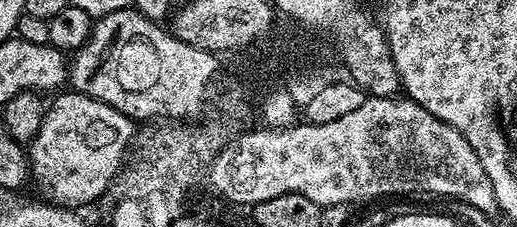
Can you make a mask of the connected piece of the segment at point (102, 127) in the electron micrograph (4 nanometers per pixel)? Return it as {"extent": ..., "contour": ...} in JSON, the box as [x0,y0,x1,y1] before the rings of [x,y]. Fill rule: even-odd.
{"extent":[27,91,135,210],"contour":[[[65,91],[46,107],[43,126],[39,126],[39,134],[28,145],[27,155],[32,175],[45,180],[48,199],[62,208],[77,210],[80,204],[89,204],[108,193],[117,172],[126,163],[135,124],[95,98]]]}

